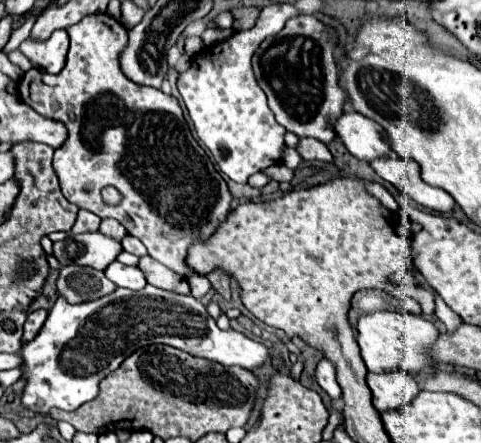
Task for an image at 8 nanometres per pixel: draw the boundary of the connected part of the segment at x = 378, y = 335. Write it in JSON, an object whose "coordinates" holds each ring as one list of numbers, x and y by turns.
{"coordinates":[[383,310,383,312,373,312,367,316,359,318,357,324,359,330,359,348,363,362,369,372,383,374,383,372,395,372,395,370,405,370,413,378,423,374,423,368,433,366,433,344,439,336,439,330,435,328,433,322,425,320,423,316,409,314,409,312,397,312,397,310]]}

